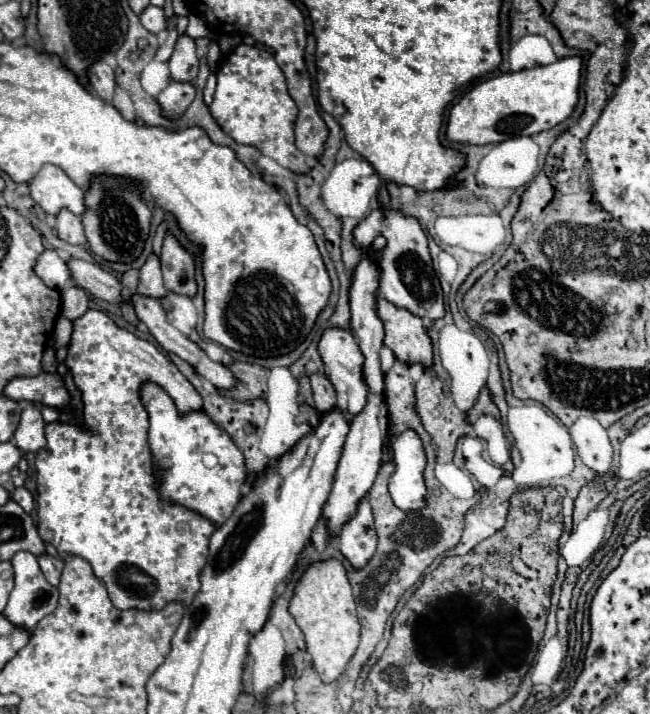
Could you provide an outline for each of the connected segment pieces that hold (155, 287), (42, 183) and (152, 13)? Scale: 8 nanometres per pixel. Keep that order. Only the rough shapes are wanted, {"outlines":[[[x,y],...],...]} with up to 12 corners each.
{"outlines":[[[150,254],[140,270],[138,294],[164,298],[168,294],[160,260]],[[44,166],[30,194],[50,216],[86,212],[80,190],[58,166]],[[146,8],[140,22],[152,34],[166,30],[164,10]]]}

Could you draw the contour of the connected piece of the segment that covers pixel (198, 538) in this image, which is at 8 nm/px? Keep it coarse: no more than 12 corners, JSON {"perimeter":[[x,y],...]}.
{"perimeter":[[104,312],[46,424],[38,534],[118,610],[190,606],[214,524],[164,504],[140,386],[202,398]]}

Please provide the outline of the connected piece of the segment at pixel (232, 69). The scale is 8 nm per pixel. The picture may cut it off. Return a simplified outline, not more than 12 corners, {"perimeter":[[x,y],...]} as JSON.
{"perimeter":[[240,44],[210,112],[240,144],[308,174],[274,56]]}

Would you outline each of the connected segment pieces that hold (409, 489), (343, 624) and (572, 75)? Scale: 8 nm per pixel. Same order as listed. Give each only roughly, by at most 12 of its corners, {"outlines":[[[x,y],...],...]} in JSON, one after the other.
{"outlines":[[[414,430],[388,440],[396,508],[422,510],[426,452]],[[338,560],[312,564],[290,612],[322,682],[340,678],[360,642]],[[582,56],[506,72],[452,106],[446,136],[498,144],[564,122]]]}

